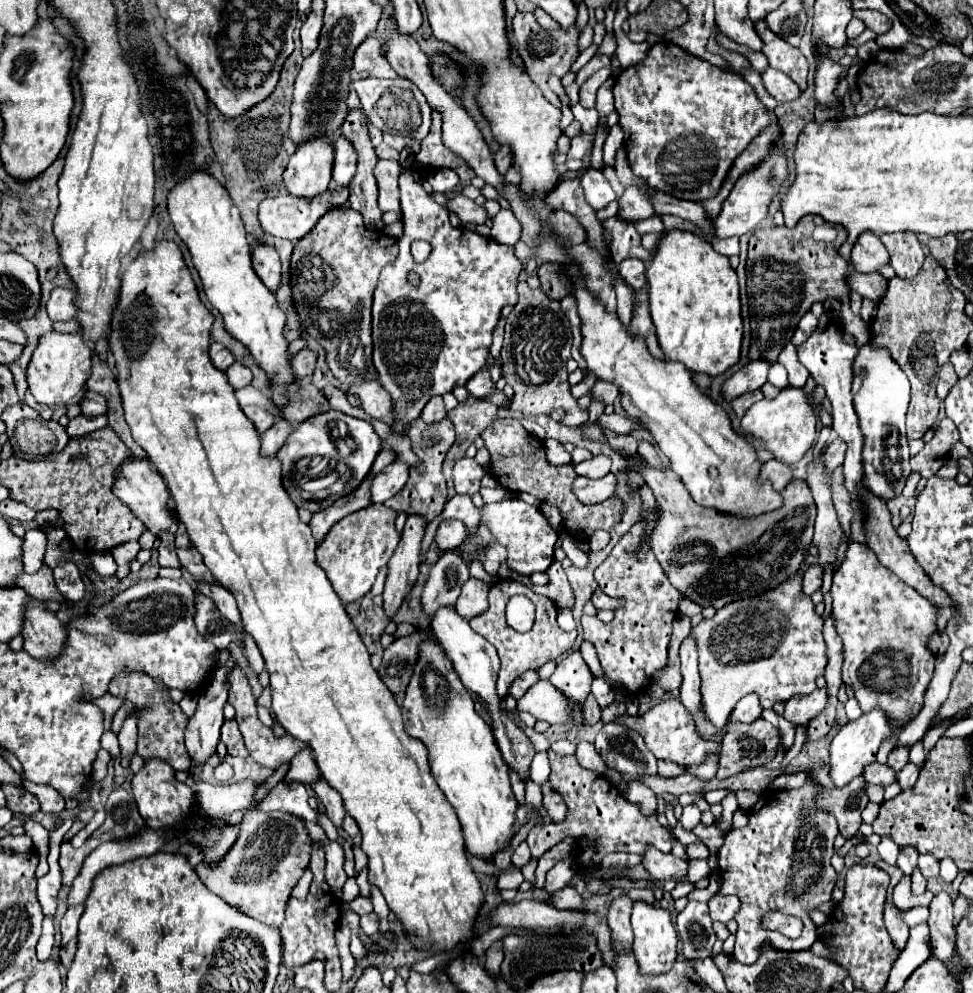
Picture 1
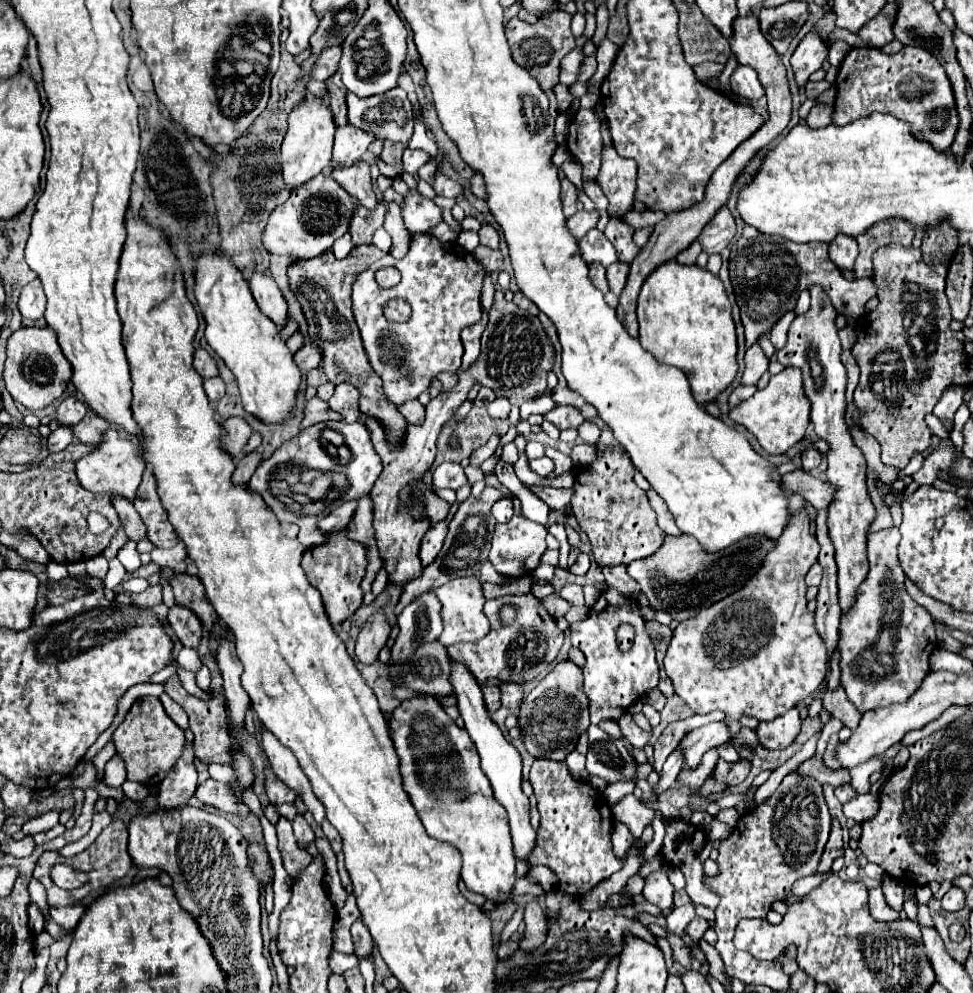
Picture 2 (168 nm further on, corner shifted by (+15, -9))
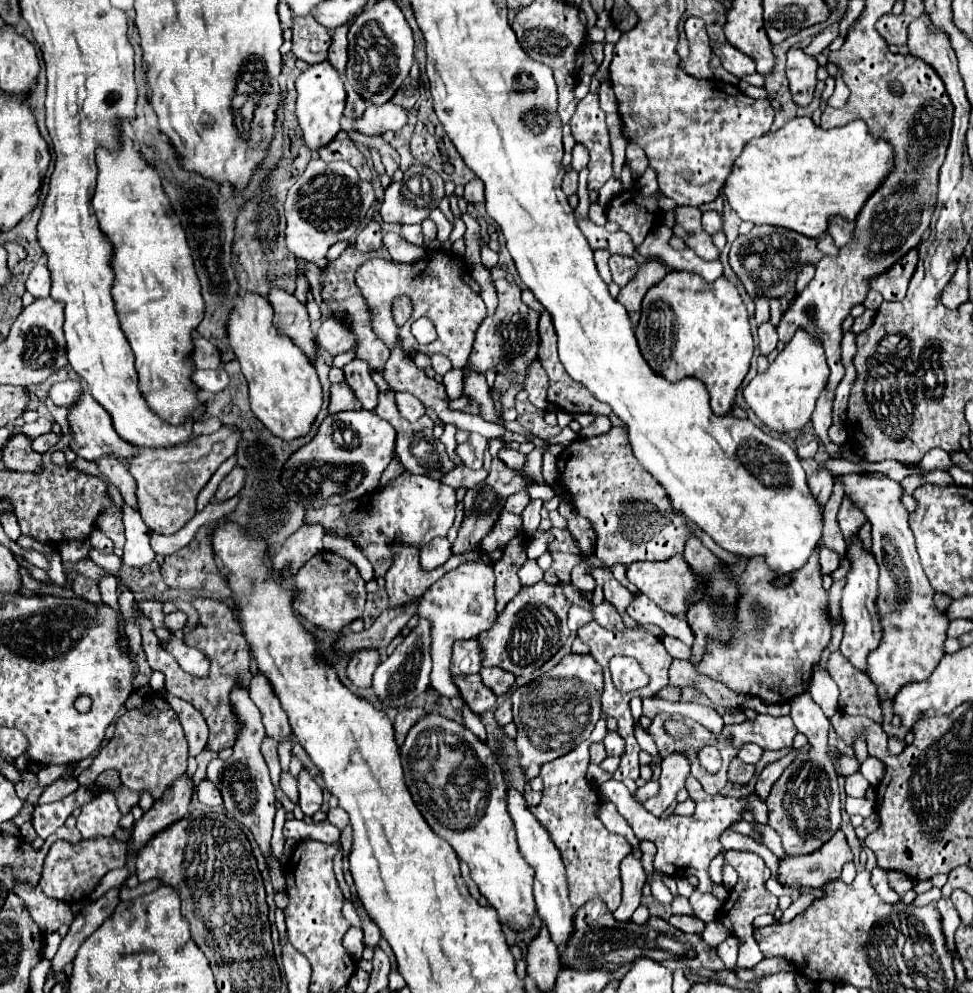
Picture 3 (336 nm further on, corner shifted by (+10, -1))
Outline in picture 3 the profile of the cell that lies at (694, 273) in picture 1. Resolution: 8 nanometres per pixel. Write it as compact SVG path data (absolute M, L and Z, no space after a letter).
M672 271L644 295L642 317L634 333L646 363L652 367L656 375L662 375L670 383L676 383L684 377L696 377L706 385L710 395L710 407L716 415L728 415L734 409L736 391L750 369L754 351L748 311L734 283L726 281L724 277L716 279L714 283L706 283L696 273Z

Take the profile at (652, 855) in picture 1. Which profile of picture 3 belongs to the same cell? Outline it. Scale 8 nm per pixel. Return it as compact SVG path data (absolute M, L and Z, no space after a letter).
M676 897L676 899L672 901L672 913L674 913L674 915L694 915L688 899L684 899L684 897Z

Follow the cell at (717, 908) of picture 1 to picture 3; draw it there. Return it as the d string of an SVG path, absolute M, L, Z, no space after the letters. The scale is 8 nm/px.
M672 915L668 919L668 923L676 929L680 929L682 933L702 933L704 931L704 921L700 921L698 917L684 917L684 915Z

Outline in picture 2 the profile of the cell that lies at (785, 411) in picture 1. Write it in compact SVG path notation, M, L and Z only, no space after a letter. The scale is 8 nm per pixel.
M787 367L781 373L771 375L765 389L757 391L751 399L729 411L729 419L751 431L769 455L787 453L787 449L803 439L809 425L809 401L801 391L801 371L797 371L797 367Z

